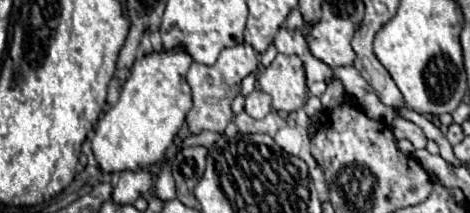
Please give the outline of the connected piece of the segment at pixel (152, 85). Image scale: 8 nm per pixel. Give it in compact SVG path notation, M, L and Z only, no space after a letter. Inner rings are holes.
M183 48L149 52L135 60L121 88L119 102L109 108L95 126L91 148L103 172L145 168L165 156L185 122L185 114L191 110L191 88L187 88L185 82L191 62L191 56L187 56Z

